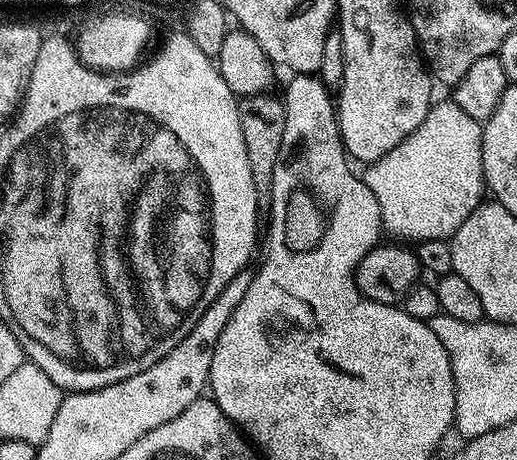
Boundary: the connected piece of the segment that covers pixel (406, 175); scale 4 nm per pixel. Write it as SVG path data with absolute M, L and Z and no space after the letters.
M453 101L435 103L431 112L405 137L405 141L396 143L385 157L370 164L366 168L365 178L369 189L373 189L373 197L377 197L377 205L381 205L383 230L389 236L396 235L396 240L412 239L418 245L430 239L450 240L452 235L461 229L465 217L473 213L485 199L483 181L483 123L469 117Z

